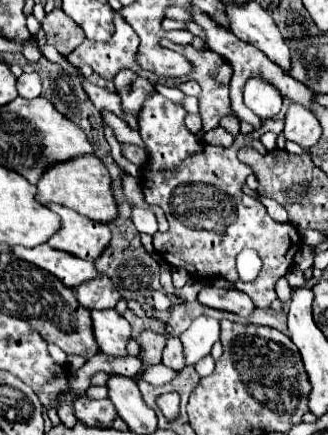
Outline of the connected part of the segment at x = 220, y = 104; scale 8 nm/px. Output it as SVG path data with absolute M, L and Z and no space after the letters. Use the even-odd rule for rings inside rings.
M160 40L160 44L164 48L170 48L170 50L176 50L178 54L184 54L184 58L188 58L192 64L192 77L200 85L201 92L198 96L200 104L200 114L202 119L202 128L195 133L198 140L202 141L202 130L207 132L217 126L219 126L220 119L228 115L230 110L230 96L228 96L228 84L230 84L230 78L232 78L232 68L224 62L224 58L212 50L196 50L192 46L178 46L178 44L172 44L170 40Z

